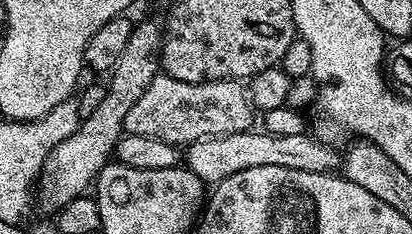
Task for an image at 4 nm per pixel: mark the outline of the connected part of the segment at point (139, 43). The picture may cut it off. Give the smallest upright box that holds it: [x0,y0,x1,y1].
[37,21,163,212]

